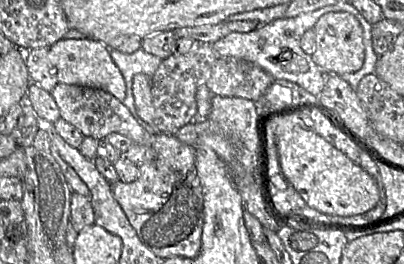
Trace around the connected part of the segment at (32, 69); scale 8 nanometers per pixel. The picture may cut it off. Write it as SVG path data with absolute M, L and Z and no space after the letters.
M49 47L24 51L24 61L32 83L49 92L59 83L57 68L49 60Z

